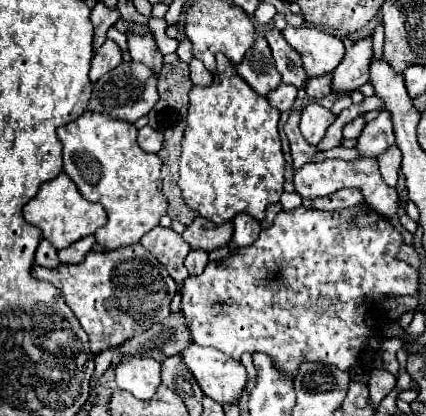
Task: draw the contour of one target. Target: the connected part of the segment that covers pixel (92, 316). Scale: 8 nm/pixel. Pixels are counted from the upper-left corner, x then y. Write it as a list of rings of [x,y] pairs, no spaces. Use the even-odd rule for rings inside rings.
[[[133,244],[131,248],[119,248],[115,252],[89,252],[85,260],[79,264],[59,264],[57,268],[43,268],[35,264],[31,268],[31,276],[37,280],[51,282],[61,290],[67,306],[73,310],[75,318],[87,332],[93,354],[99,354],[101,350],[107,350],[113,344],[121,344],[149,330],[153,324],[163,322],[169,316],[169,304],[177,292],[177,284],[171,278],[171,274],[141,244]]]

